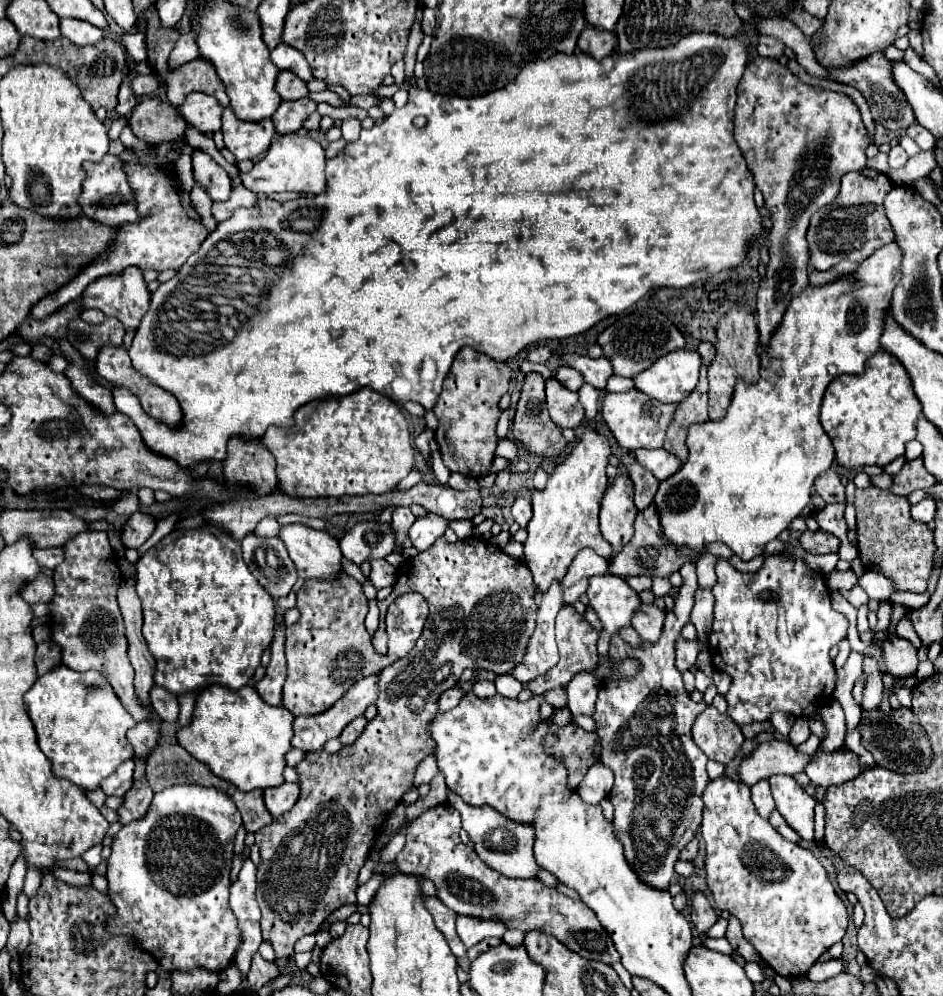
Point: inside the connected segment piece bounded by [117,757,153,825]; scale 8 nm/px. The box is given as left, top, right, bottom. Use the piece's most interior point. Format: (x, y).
(136, 801)

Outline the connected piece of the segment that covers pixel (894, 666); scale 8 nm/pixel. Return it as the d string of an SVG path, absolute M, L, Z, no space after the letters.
M889 637L883 647L883 659L879 661L881 673L891 673L893 677L915 675L917 671L917 649L901 637Z

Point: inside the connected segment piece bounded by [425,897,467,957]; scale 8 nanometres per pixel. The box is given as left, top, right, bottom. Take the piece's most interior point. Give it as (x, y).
(444, 918)

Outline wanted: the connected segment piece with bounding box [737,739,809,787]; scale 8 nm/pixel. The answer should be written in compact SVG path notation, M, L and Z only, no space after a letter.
M767 741L761 743L751 755L743 757L737 767L739 781L745 785L755 785L761 779L769 779L771 775L797 775L805 769L809 755L799 753L793 745L783 741Z

